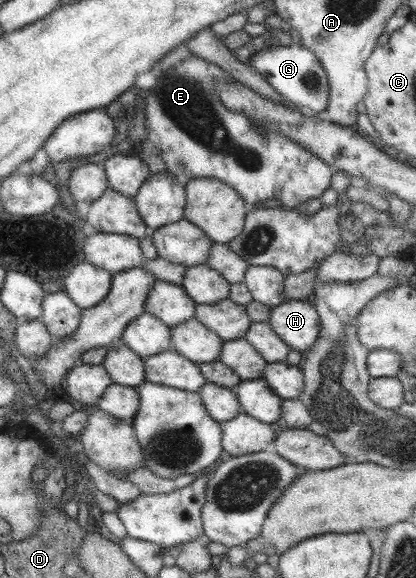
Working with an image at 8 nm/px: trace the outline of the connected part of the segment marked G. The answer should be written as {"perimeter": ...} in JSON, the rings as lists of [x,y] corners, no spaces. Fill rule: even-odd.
{"perimeter":[[[280,43],[267,44],[252,54],[249,64],[281,97],[281,101],[277,101],[279,104],[296,105],[311,110],[315,115],[324,115],[329,96],[327,75],[318,58],[304,46],[299,43],[282,46]]]}

